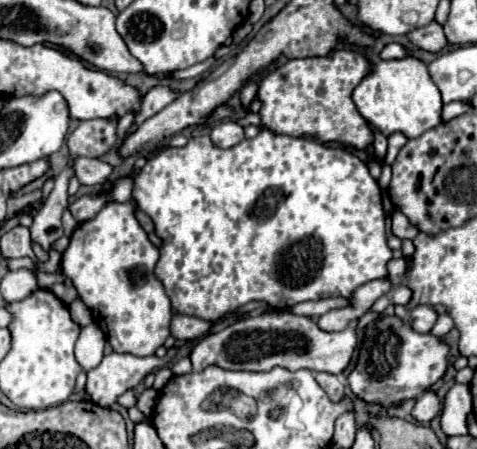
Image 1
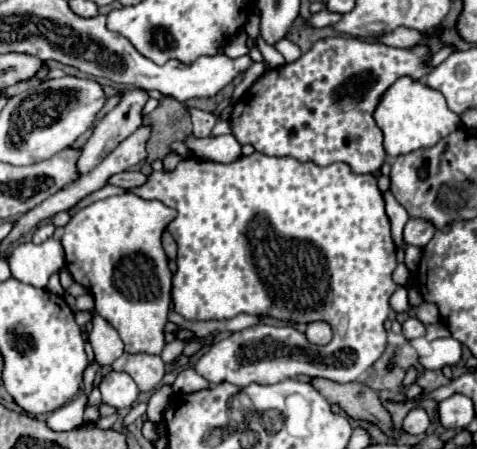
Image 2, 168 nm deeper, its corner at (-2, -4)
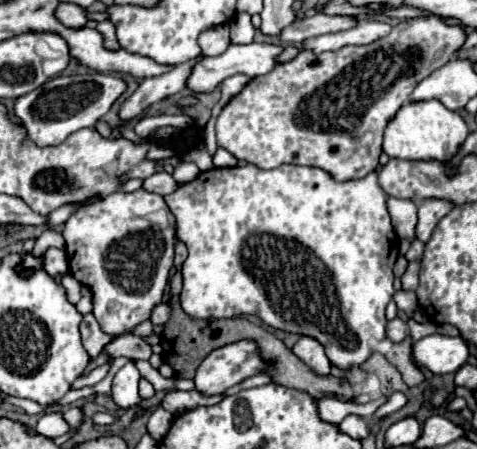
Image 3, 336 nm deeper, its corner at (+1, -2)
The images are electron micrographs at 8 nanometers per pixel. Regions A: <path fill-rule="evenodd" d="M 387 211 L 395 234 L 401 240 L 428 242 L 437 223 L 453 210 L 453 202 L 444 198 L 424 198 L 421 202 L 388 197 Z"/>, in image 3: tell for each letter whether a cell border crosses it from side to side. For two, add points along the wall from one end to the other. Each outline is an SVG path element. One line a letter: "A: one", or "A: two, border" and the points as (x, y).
A: two, border (419, 202), (415, 226), (415, 237), (417, 239)

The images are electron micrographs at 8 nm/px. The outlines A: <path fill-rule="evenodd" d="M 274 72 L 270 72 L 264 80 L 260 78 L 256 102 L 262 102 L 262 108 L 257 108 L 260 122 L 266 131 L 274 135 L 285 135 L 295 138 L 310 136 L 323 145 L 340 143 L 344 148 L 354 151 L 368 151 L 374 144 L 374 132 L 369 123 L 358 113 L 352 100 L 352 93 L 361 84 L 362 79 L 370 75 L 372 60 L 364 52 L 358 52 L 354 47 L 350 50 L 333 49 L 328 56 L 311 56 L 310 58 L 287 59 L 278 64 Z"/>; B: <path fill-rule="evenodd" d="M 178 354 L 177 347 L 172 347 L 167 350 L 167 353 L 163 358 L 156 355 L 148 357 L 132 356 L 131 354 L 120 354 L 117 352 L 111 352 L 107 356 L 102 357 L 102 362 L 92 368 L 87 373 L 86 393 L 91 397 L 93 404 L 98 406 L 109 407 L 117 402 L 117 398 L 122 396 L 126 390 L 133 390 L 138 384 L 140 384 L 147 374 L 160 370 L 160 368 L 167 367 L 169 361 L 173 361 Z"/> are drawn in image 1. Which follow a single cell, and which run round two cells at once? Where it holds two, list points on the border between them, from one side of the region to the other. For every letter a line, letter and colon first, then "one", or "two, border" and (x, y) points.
A: one
B: one

